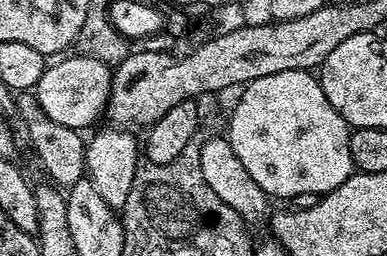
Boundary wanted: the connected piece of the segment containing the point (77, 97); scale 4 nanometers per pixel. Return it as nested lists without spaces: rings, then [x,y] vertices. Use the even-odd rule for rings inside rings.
[[[77,53],[60,57],[53,65],[45,66],[34,94],[38,105],[42,105],[42,113],[58,125],[66,125],[77,129],[85,129],[95,121],[99,115],[103,116],[108,109],[108,98],[112,88],[113,68],[94,56]],[[68,58],[69,59],[64,59]]]

